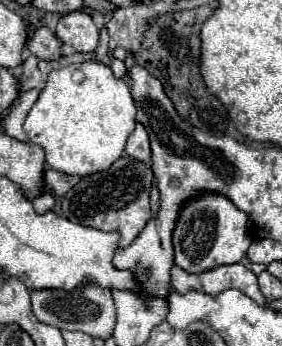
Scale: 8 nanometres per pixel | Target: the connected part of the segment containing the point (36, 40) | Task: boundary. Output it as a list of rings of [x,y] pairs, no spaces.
[[[47,27],[31,31],[27,47],[35,57],[43,61],[57,61],[63,57],[63,49],[61,49],[63,43]]]

